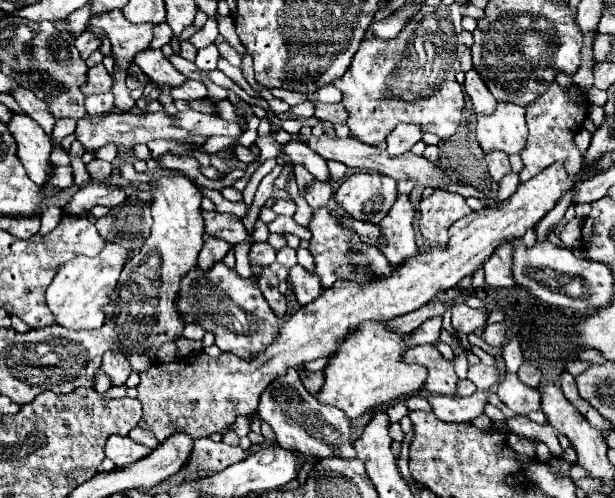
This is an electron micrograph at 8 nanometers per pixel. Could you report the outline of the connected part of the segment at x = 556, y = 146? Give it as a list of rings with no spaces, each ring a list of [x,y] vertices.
[[[554,81],[546,93],[542,93],[538,97],[536,103],[526,107],[526,123],[528,123],[528,145],[522,151],[522,161],[524,161],[524,169],[520,173],[520,181],[528,181],[534,175],[538,175],[542,169],[550,167],[554,161],[564,161],[568,173],[576,173],[582,165],[582,153],[578,151],[578,147],[574,145],[574,135],[576,131],[582,127],[586,115],[588,115],[590,103],[588,97],[578,91],[576,87],[570,87],[570,99],[568,93]]]

